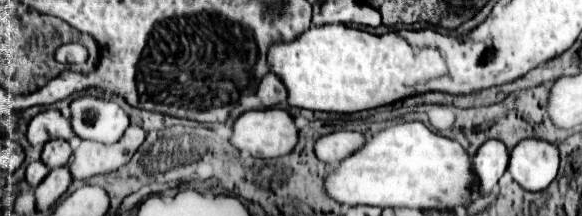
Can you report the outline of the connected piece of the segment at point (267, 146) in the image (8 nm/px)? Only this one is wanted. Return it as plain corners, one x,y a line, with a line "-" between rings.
279,108
251,110
241,114
233,126
233,138
231,138
235,148
255,158
279,158
283,154
289,154
295,148
297,140
299,140
299,128
295,126
293,116
287,110

